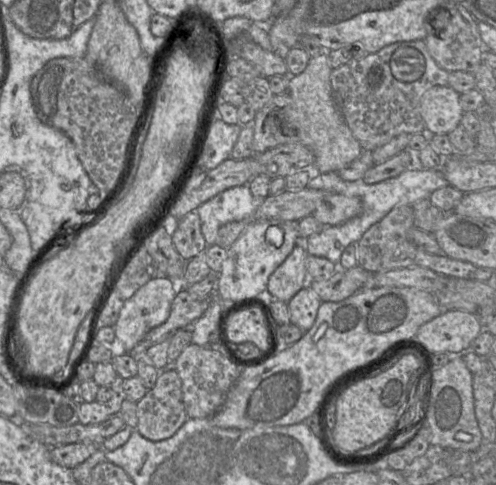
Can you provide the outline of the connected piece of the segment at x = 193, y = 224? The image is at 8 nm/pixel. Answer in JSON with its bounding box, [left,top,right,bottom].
[170,211,207,261]

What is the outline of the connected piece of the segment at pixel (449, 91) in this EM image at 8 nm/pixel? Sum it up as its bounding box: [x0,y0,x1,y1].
[420,86,463,135]

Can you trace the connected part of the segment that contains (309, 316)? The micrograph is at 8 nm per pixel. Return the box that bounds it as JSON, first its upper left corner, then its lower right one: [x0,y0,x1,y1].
[288,287,322,333]

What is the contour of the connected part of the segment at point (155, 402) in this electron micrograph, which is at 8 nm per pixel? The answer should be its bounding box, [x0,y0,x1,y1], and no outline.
[136,369,188,441]

